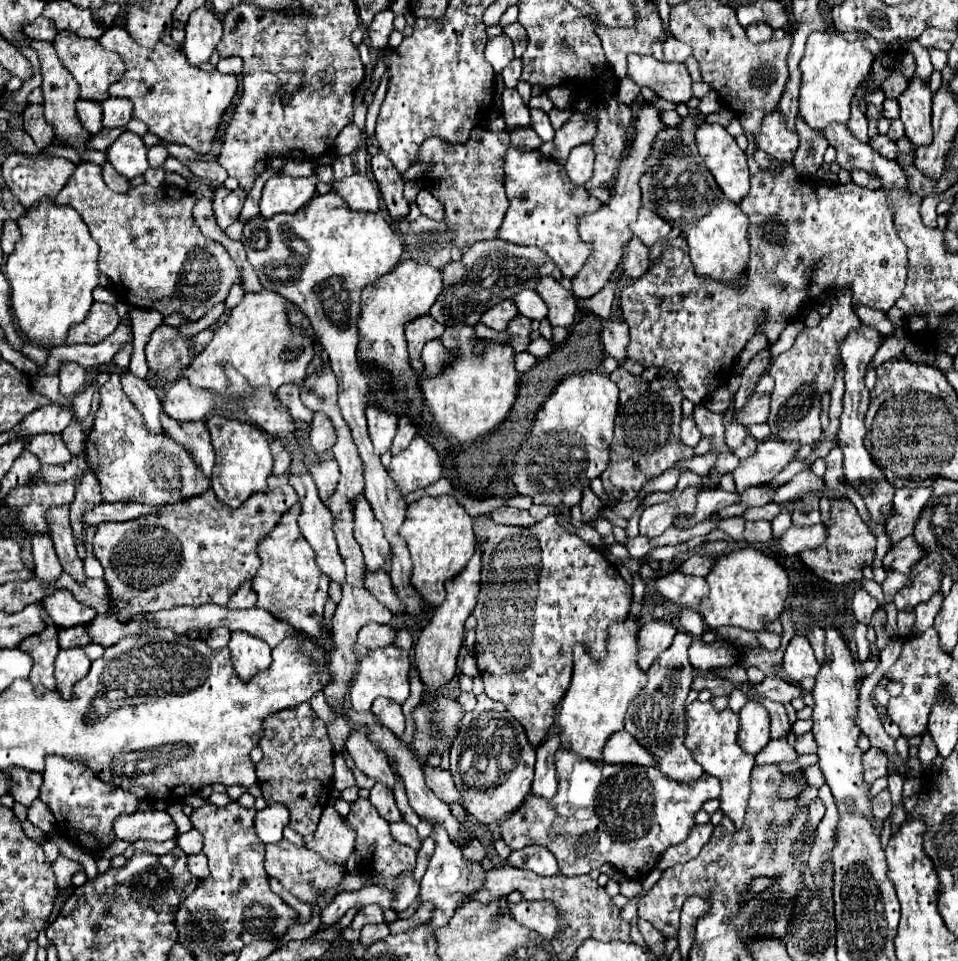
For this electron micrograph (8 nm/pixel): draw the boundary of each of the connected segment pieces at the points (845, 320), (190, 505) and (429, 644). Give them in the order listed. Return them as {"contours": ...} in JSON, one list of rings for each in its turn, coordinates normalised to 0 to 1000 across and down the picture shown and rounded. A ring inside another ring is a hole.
{"contours":[[[[878,300],[867,306],[867,327],[859,331],[851,341],[840,341],[830,358],[807,375],[803,389],[809,395],[809,404],[805,408],[805,427],[801,435],[801,443],[805,445],[805,454],[819,460],[849,462],[855,458],[855,427],[857,412],[861,406],[867,406],[872,395],[872,375],[876,370],[874,356],[884,350],[886,343],[897,341],[897,331],[888,316],[888,302]]],[[[302,493],[281,495],[281,510],[266,513],[249,529],[239,529],[224,520],[220,510],[191,520],[181,527],[170,527],[162,535],[151,535],[135,543],[112,543],[101,547],[101,556],[97,560],[99,581],[105,585],[110,593],[110,608],[114,616],[114,624],[122,633],[118,641],[133,649],[143,639],[162,639],[170,633],[183,631],[212,631],[227,629],[237,631],[239,622],[249,614],[249,610],[262,604],[272,589],[272,583],[266,574],[266,566],[287,549],[291,539],[302,533],[310,524],[310,516],[304,516]]],[[[498,572],[494,583],[487,587],[487,591],[477,601],[465,608],[465,614],[467,614],[465,626],[454,635],[448,649],[437,660],[437,666],[433,670],[433,695],[439,703],[439,710],[444,712],[448,720],[456,720],[477,701],[477,685],[479,685],[479,674],[483,670],[483,660],[485,660],[483,649],[498,626],[500,597],[502,597],[502,574]]]]}

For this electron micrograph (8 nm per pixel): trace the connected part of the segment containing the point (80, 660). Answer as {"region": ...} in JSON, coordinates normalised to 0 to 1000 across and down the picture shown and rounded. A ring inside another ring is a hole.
{"region":[[[87,674],[62,676],[62,683],[57,687],[57,708],[59,708],[59,720],[66,728],[74,728],[74,724],[78,724],[76,714],[91,703],[93,693],[95,687],[87,678]]]}

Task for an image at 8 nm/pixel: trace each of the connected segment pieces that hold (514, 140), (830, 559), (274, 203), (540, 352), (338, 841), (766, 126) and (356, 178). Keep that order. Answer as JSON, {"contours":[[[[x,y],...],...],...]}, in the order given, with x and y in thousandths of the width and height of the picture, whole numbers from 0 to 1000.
{"contours":[[[[540,133],[538,137],[531,137],[531,142],[533,142],[533,150],[542,156],[548,156],[548,158],[563,156],[567,150],[567,146],[554,133]]],[[[867,518],[867,529],[865,529],[865,541],[867,545],[863,547],[863,560],[855,570],[849,572],[838,572],[834,576],[836,585],[853,599],[859,601],[867,608],[880,608],[886,604],[901,604],[899,591],[909,589],[913,583],[913,556],[907,552],[907,547],[899,541],[892,524],[886,518]]],[[[344,172],[332,174],[327,183],[320,185],[304,185],[304,183],[287,183],[281,185],[275,194],[272,204],[272,225],[283,227],[293,221],[310,221],[323,208],[329,204],[329,191],[331,189],[349,188],[348,178]]],[[[561,352],[561,354],[556,354],[556,356],[550,360],[550,366],[556,368],[558,373],[567,373],[567,370],[571,370],[571,368],[575,366],[575,358],[571,358],[569,352]]],[[[346,835],[333,853],[333,860],[327,868],[327,874],[320,876],[320,882],[339,893],[341,899],[356,899],[360,903],[362,893],[368,887],[371,866],[362,862],[362,855],[350,845],[350,837]]],[[[813,114],[801,121],[801,125],[796,125],[794,137],[790,142],[790,154],[794,154],[796,158],[811,166],[826,169],[832,152],[834,152],[832,137],[819,133],[819,123]]],[[[377,181],[362,183],[354,189],[350,189],[348,196],[354,200],[354,204],[358,204],[358,208],[362,208],[366,219],[375,219],[375,221],[394,221],[396,219],[396,200],[389,194],[389,189],[385,189]]]]}

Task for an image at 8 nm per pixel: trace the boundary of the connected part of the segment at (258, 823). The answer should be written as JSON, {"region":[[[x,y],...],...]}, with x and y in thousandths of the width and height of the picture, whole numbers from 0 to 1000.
{"region":[[[283,837],[268,845],[266,849],[266,866],[268,870],[281,878],[291,876],[295,872],[295,862],[302,857],[302,845],[295,837]]]}

